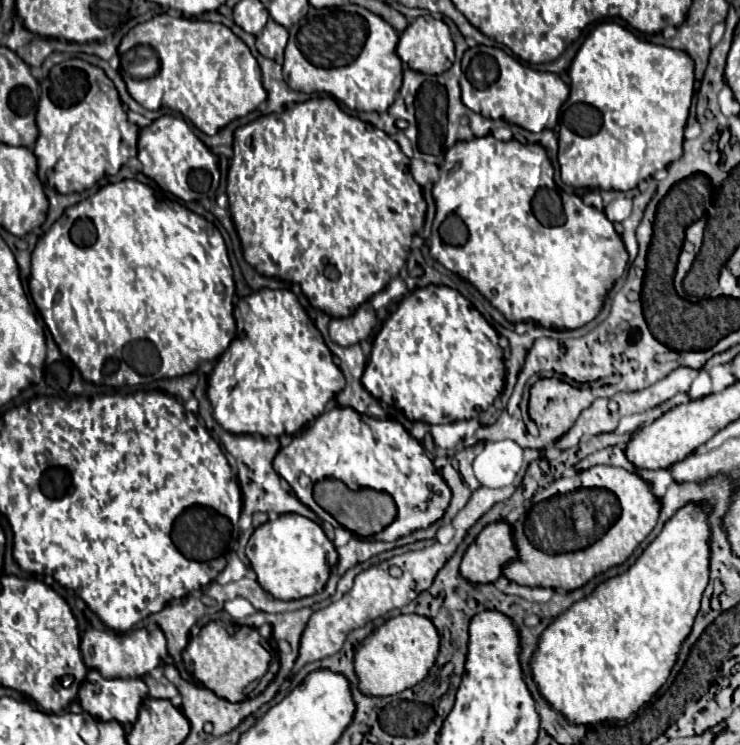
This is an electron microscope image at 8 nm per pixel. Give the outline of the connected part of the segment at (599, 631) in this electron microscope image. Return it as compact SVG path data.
M687 504L669 522L659 536L643 550L639 560L619 576L613 576L573 604L565 614L559 614L541 634L537 650L531 658L531 676L541 696L561 712L567 722L595 724L607 720L625 720L647 704L657 690L667 682L677 652L689 636L695 614L699 612L701 596L709 580L709 508L705 504Z

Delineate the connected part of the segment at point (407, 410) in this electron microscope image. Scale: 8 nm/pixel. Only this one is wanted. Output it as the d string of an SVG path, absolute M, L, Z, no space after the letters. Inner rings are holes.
M429 284L425 288L417 288L399 302L399 308L385 320L381 332L373 340L373 352L369 356L369 362L363 372L361 382L373 396L375 396L375 386L377 386L379 400L385 400L389 406L401 410L409 420L419 420L419 422L427 422L427 424L447 424L447 422L455 422L455 420L477 418L481 412L485 412L495 402L495 398L501 394L505 384L504 356L503 350L499 346L499 335L479 311L457 290L451 290L447 286L433 286L433 284Z

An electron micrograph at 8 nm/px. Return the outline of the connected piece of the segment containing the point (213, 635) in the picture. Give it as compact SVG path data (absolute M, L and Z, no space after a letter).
M217 620L205 624L201 628L201 634L191 638L189 646L183 652L183 662L187 672L219 698L225 698L229 702L243 702L247 698L247 686L259 682L267 674L273 662L273 654L263 646L263 638L257 628L225 624Z

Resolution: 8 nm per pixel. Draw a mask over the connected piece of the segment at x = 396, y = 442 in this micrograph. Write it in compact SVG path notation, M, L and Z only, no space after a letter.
M337 406L329 412L321 414L303 432L295 434L293 442L289 446L281 448L273 462L275 462L273 466L275 466L277 474L289 482L293 494L311 510L315 508L313 500L311 500L311 488L315 482L319 482L323 478L337 478L337 480L349 484L351 490L373 488L373 490L391 494L397 504L397 520L373 536L373 540L381 540L381 542L395 542L397 538L401 538L409 532L431 526L433 522L437 522L443 516L443 512L447 510L449 500L451 500L449 486L445 484L445 480L433 466L431 458L425 454L425 449L420 441L413 438L399 422L393 419L379 420L359 414L355 410L349 410L349 407Z

